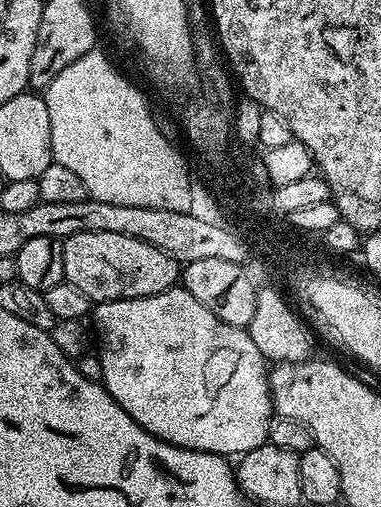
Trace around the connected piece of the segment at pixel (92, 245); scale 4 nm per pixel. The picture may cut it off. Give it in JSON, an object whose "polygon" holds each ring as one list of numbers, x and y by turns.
{"polygon":[[80,232,73,234,71,238,65,239,62,243,62,251,64,252,64,279,72,283,76,288,80,288,80,292,84,292,84,296,88,296,91,303,111,302,112,300,120,300,121,298,143,298,144,296,152,296,170,289,180,278,180,264,172,256,168,256,168,252,164,252,160,248,156,248,152,244,148,244,144,240,136,240,132,236,120,236,120,232]]}

